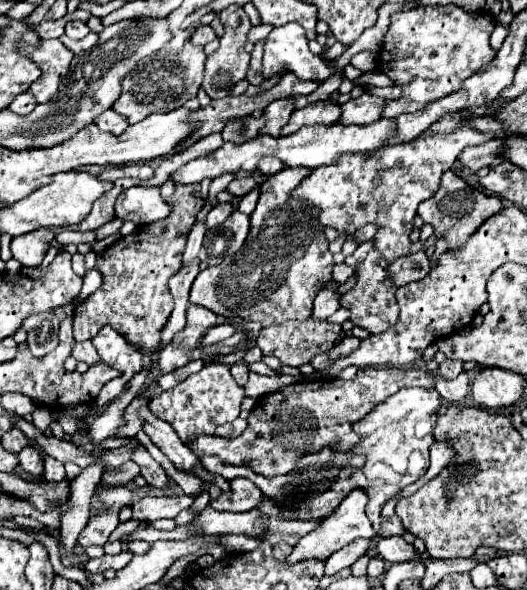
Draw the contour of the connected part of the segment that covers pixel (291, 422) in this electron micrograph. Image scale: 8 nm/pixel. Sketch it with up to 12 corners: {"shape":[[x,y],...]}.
{"shape":[[362,368],[258,398],[238,438],[186,446],[266,478],[336,442],[400,388],[434,388],[420,368]]}

